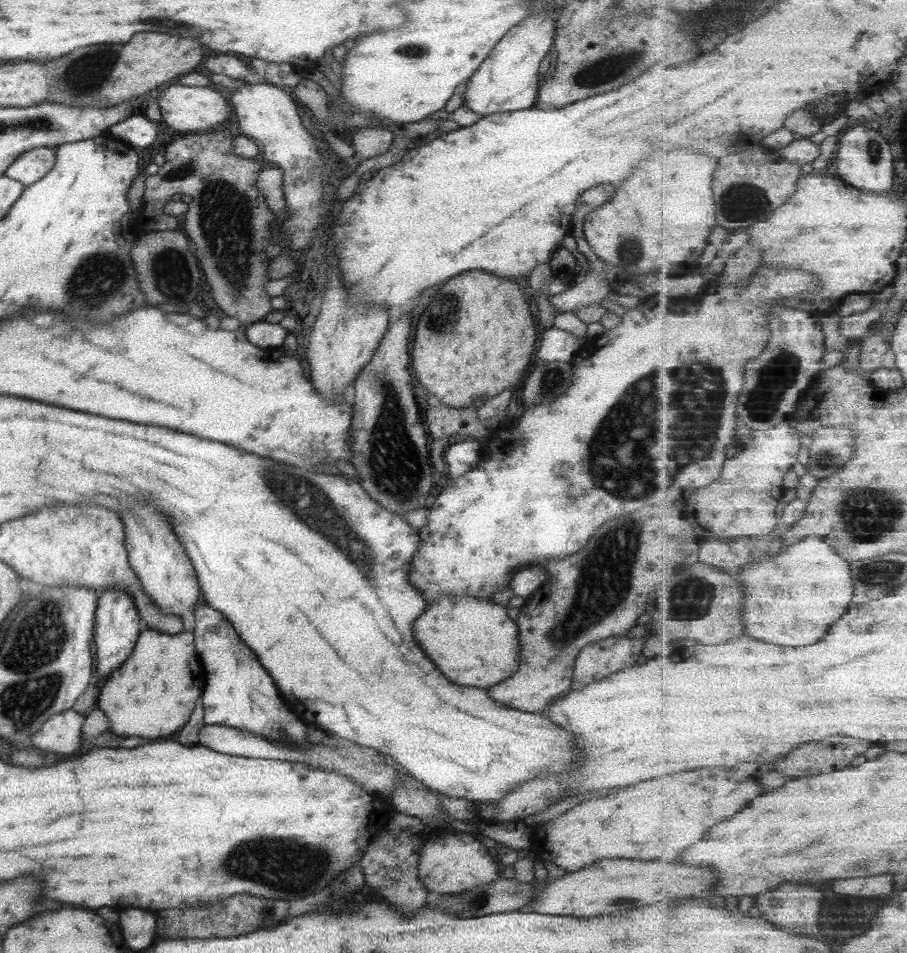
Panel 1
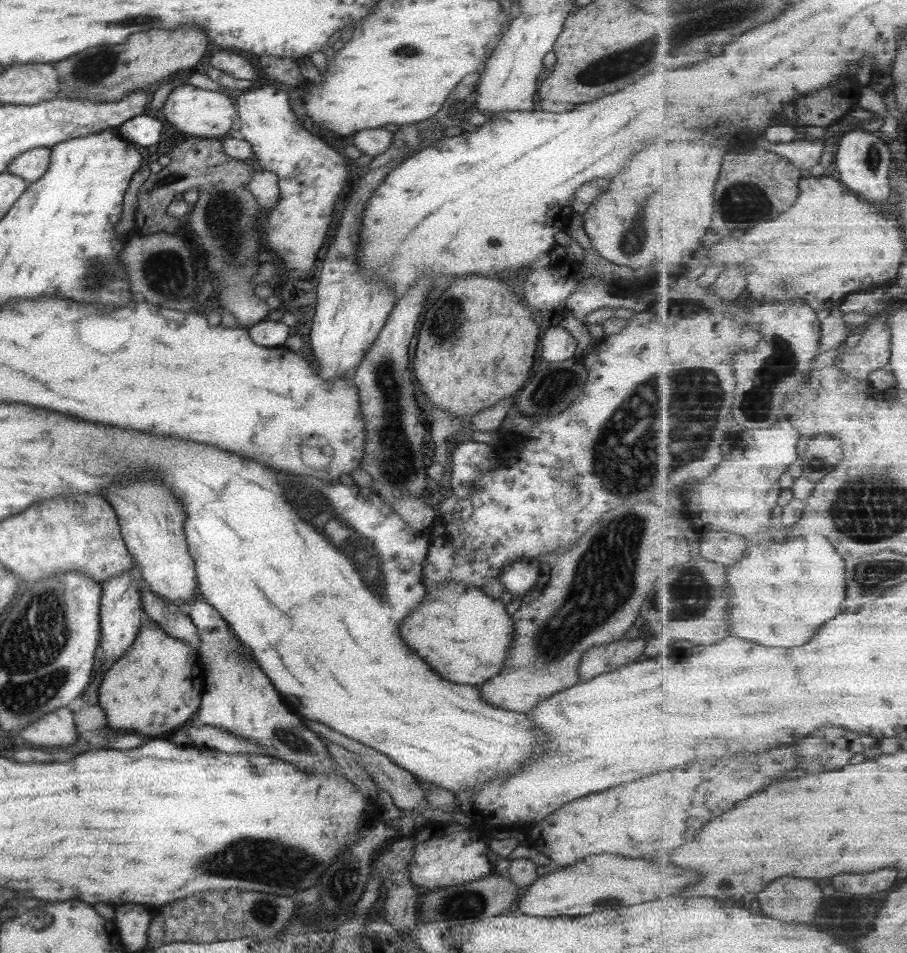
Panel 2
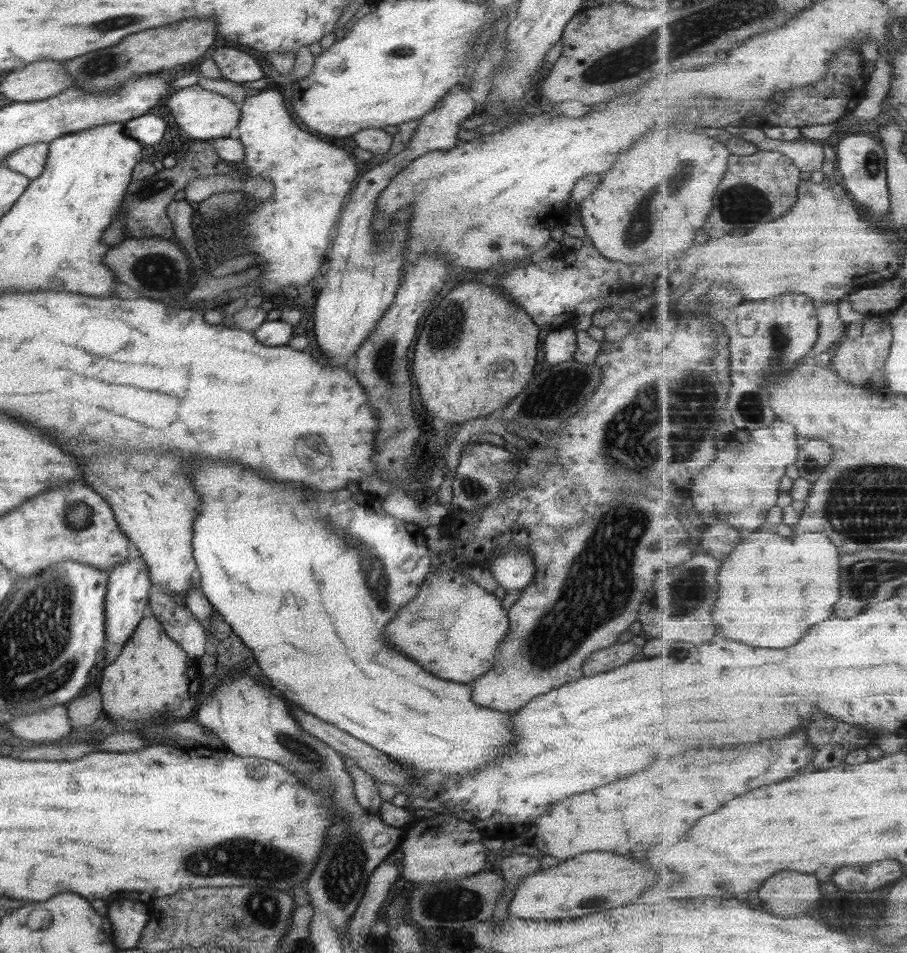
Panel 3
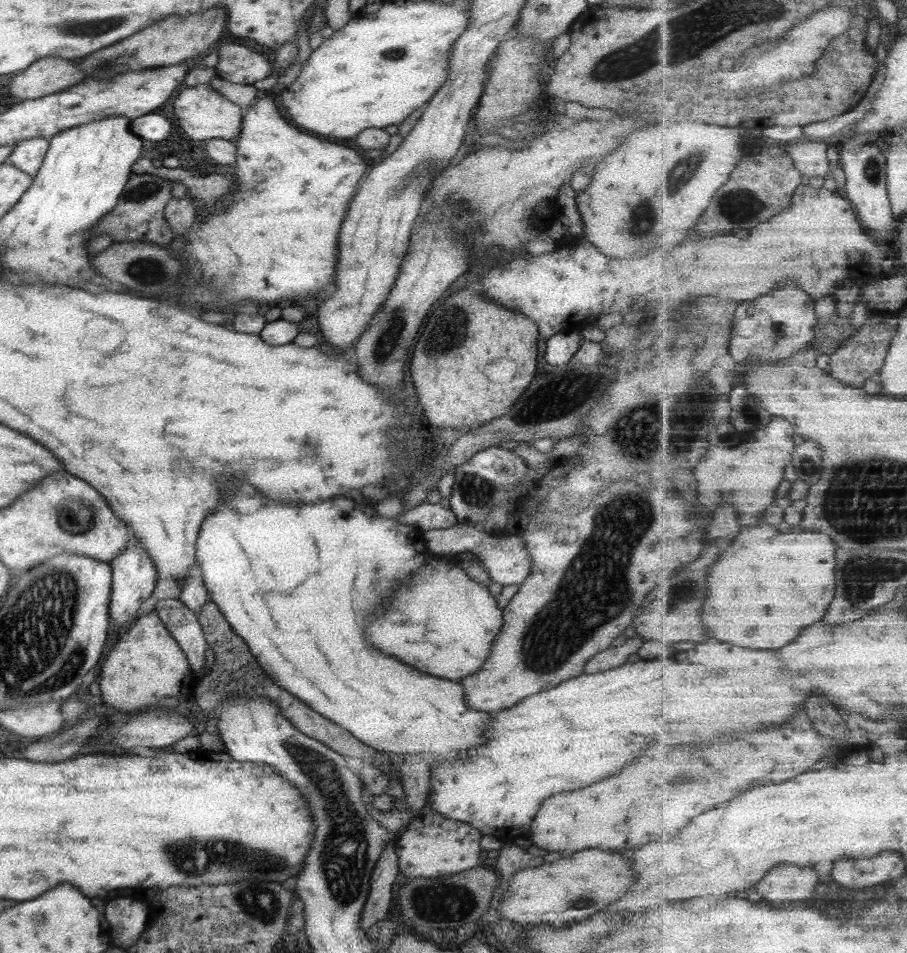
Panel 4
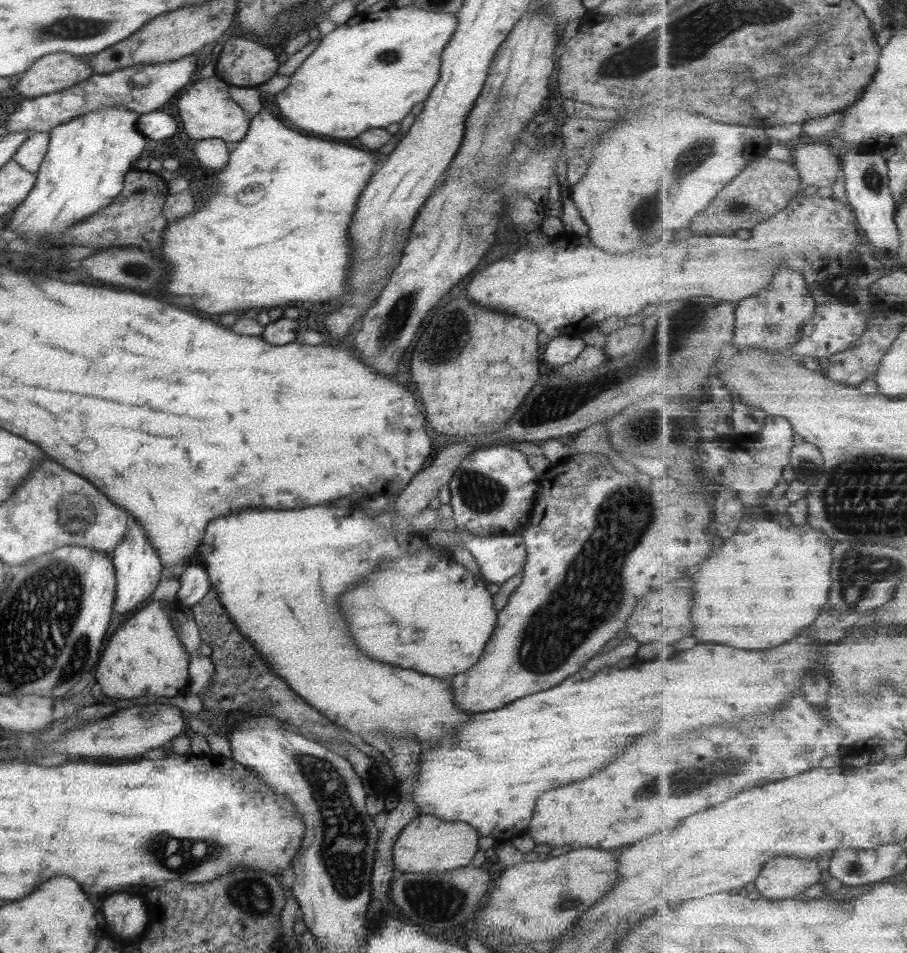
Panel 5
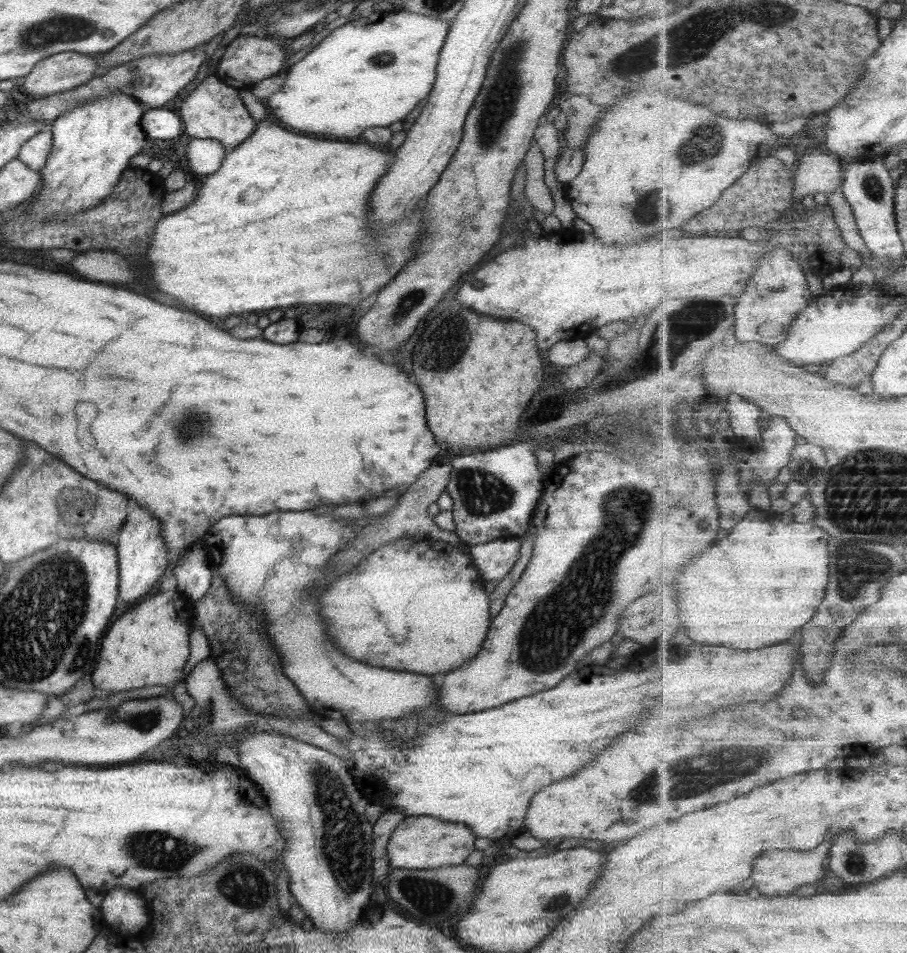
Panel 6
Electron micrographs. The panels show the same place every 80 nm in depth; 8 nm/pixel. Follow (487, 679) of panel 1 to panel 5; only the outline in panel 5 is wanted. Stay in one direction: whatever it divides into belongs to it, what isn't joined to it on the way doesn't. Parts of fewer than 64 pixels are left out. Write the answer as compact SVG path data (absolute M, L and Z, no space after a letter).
M425 540L415 555L394 558L382 566L387 566L389 570L385 570L385 574L383 570L379 570L381 574L375 574L367 582L369 586L365 586L365 590L353 590L353 594L349 594L349 608L345 604L351 624L349 632L353 634L357 646L365 654L369 654L369 658L377 658L379 662L389 662L395 666L405 666L427 676L447 678L469 670L479 660L496 625L498 611L493 608L492 595L485 589L487 582L465 570L455 561L452 552L430 546Z

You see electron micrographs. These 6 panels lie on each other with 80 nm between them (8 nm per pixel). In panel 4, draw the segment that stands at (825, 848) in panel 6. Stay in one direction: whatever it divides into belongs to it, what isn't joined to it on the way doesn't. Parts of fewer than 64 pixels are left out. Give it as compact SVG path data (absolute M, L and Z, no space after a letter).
M781 864L775 866L763 882L757 884L757 892L762 900L775 902L777 906L791 906L785 902L803 902L813 898L819 882L817 872L813 868Z

